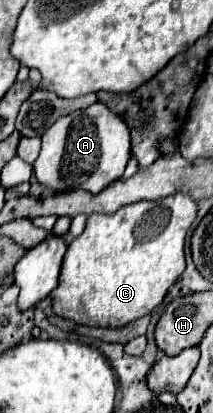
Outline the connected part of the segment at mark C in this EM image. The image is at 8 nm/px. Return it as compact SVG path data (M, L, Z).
M176 193L160 201L140 201L136 205L126 205L114 215L94 213L92 217L88 217L86 229L82 231L82 235L72 239L64 255L60 283L52 291L54 313L82 325L114 329L148 315L154 307L164 301L168 289L186 269L184 243L188 231L192 231L192 227L196 225L196 211L196 203L190 197Z

